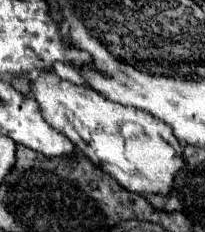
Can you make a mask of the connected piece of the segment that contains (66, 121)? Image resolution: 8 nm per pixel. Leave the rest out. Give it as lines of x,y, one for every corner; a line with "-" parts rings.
42,71
40,79
30,85
30,91
46,123
66,135
92,165
112,175
124,189
140,195
170,193
174,175
182,167
184,147
166,123
142,109
122,107
86,85
58,79
54,71

